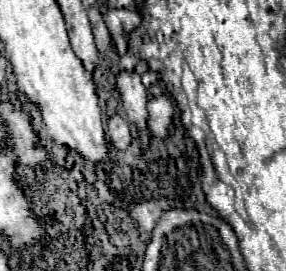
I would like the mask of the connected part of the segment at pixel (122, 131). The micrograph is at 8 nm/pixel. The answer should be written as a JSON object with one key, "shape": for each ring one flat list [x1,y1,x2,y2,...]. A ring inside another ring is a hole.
{"shape":[[118,114,110,116,108,134,110,134,110,140,116,148,126,150,130,146,130,128,128,128,128,122,122,116,118,116]]}

